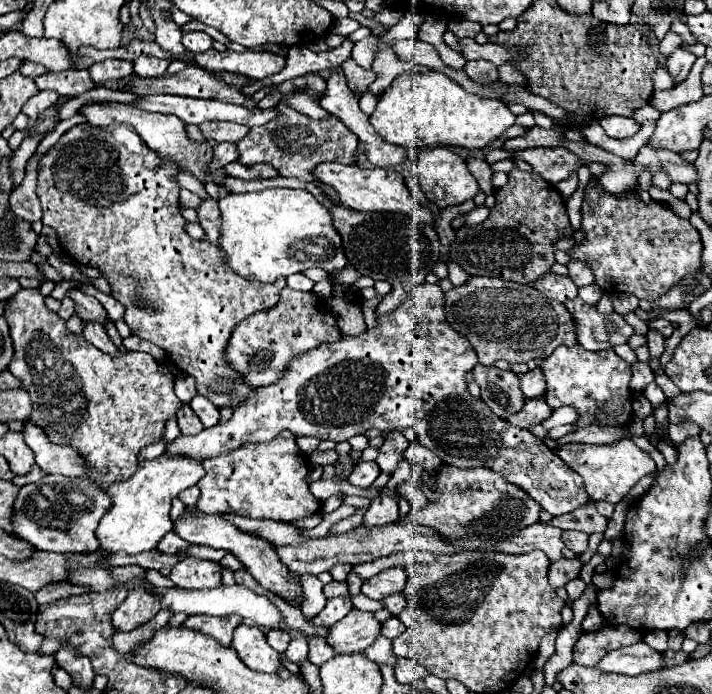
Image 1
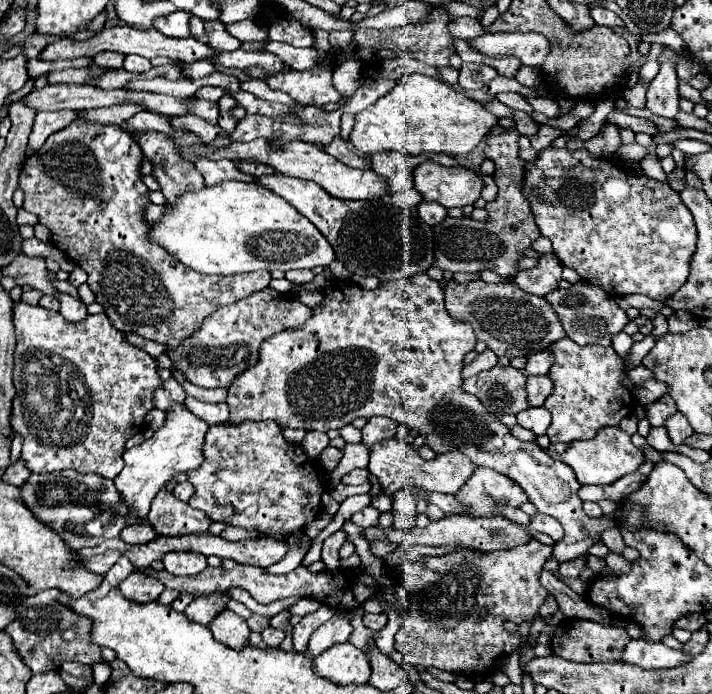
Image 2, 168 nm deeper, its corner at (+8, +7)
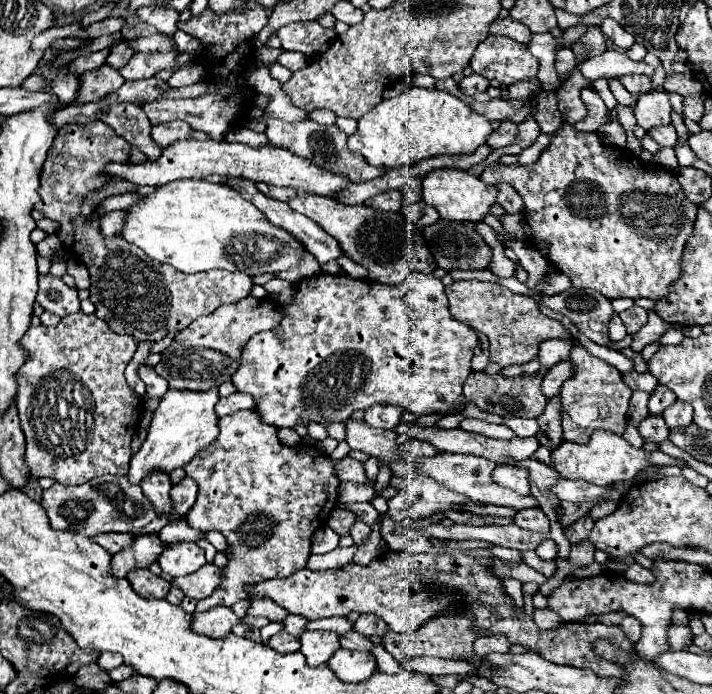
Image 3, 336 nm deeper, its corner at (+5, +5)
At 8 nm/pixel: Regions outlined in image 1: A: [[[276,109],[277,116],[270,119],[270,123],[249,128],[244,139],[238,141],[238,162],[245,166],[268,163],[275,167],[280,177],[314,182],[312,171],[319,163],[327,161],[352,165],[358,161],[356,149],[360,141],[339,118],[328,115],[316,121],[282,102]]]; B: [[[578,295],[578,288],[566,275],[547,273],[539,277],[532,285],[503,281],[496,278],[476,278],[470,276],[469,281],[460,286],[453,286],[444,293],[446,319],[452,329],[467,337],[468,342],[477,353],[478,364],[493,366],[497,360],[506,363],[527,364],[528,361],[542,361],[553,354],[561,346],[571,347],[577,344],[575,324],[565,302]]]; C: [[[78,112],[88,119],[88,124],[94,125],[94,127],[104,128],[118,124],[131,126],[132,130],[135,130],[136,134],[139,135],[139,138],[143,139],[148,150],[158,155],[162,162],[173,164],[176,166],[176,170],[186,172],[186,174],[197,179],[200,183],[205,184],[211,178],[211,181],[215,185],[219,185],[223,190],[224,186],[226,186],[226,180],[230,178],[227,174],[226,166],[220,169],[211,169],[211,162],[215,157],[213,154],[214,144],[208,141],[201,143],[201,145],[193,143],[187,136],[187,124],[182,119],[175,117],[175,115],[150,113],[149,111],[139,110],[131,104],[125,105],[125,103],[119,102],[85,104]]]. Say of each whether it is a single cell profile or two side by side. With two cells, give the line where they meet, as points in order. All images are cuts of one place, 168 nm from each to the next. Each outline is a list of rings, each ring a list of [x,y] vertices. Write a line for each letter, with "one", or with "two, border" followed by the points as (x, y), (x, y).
A: one
B: two, border (531, 285), (544, 296), (563, 303)
C: one

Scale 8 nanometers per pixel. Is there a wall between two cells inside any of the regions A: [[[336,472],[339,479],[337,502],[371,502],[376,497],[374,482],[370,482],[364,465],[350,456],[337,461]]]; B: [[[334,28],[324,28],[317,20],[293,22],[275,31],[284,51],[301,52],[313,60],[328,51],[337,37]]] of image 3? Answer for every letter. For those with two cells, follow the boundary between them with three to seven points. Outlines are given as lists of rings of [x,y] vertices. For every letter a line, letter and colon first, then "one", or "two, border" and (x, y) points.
A: two, border (339, 481), (356, 482), (373, 485)
B: one

